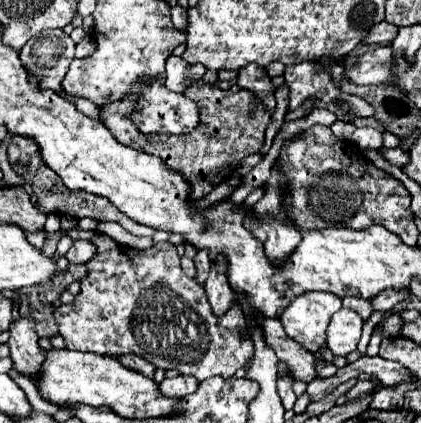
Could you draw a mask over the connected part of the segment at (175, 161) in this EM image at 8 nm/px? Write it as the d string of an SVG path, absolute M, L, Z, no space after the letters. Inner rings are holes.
M192 84L188 88L192 92L192 102L200 108L200 124L182 136L166 136L166 134L142 134L132 124L132 100L120 100L120 104L110 104L106 110L102 110L102 122L104 126L122 140L124 146L130 146L134 150L152 154L162 158L168 168L178 170L182 176L192 180L192 196L196 200L204 198L218 186L220 182L228 180L230 174L236 170L242 158L256 154L264 146L264 132L270 124L268 112L264 112L264 104L260 104L260 98L256 98L248 90L230 92L222 90L216 84ZM256 102L256 112L250 114L250 106Z

